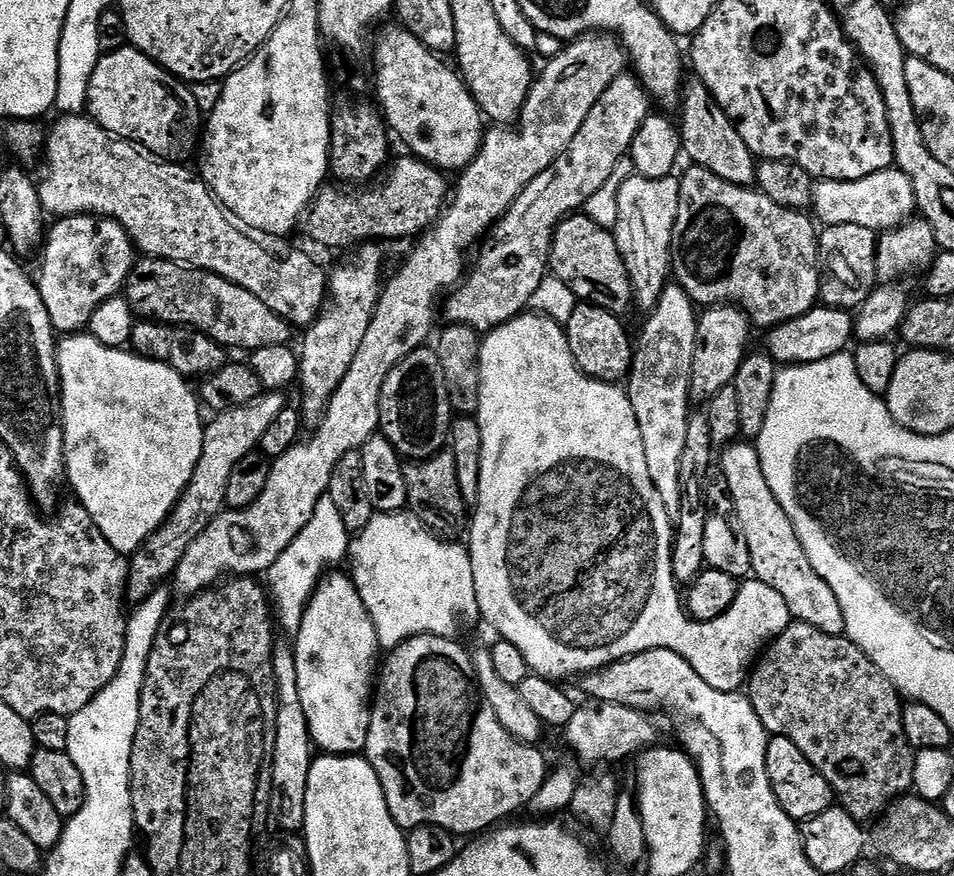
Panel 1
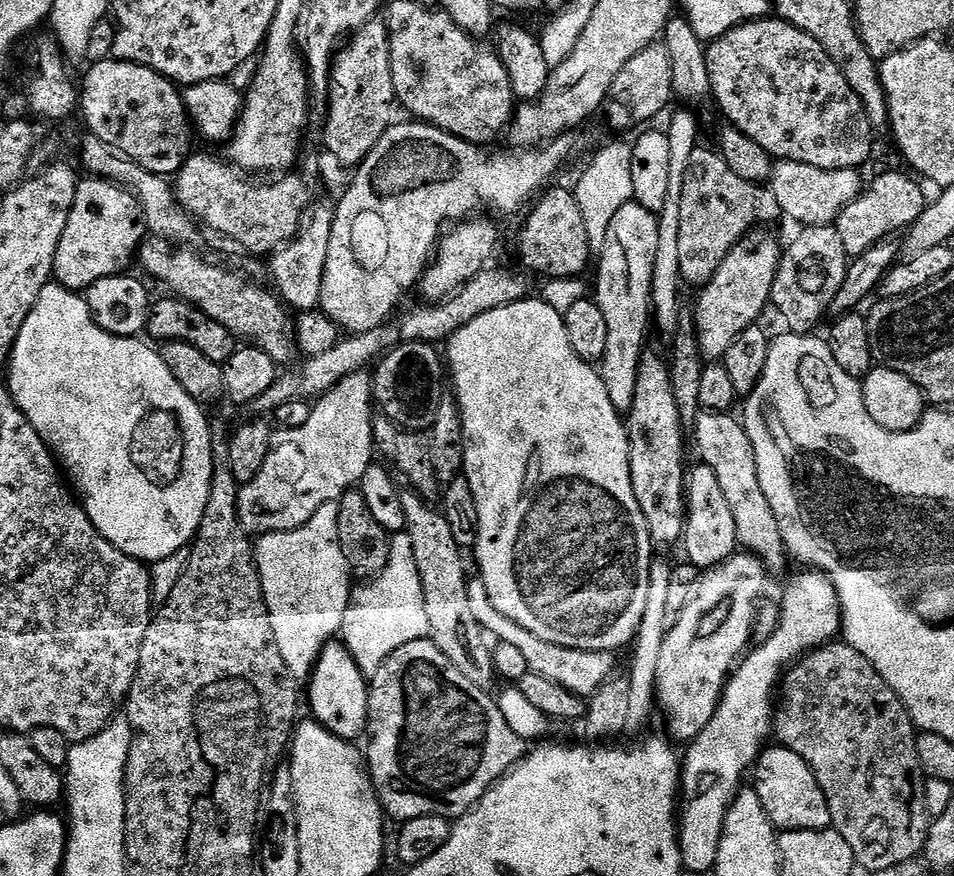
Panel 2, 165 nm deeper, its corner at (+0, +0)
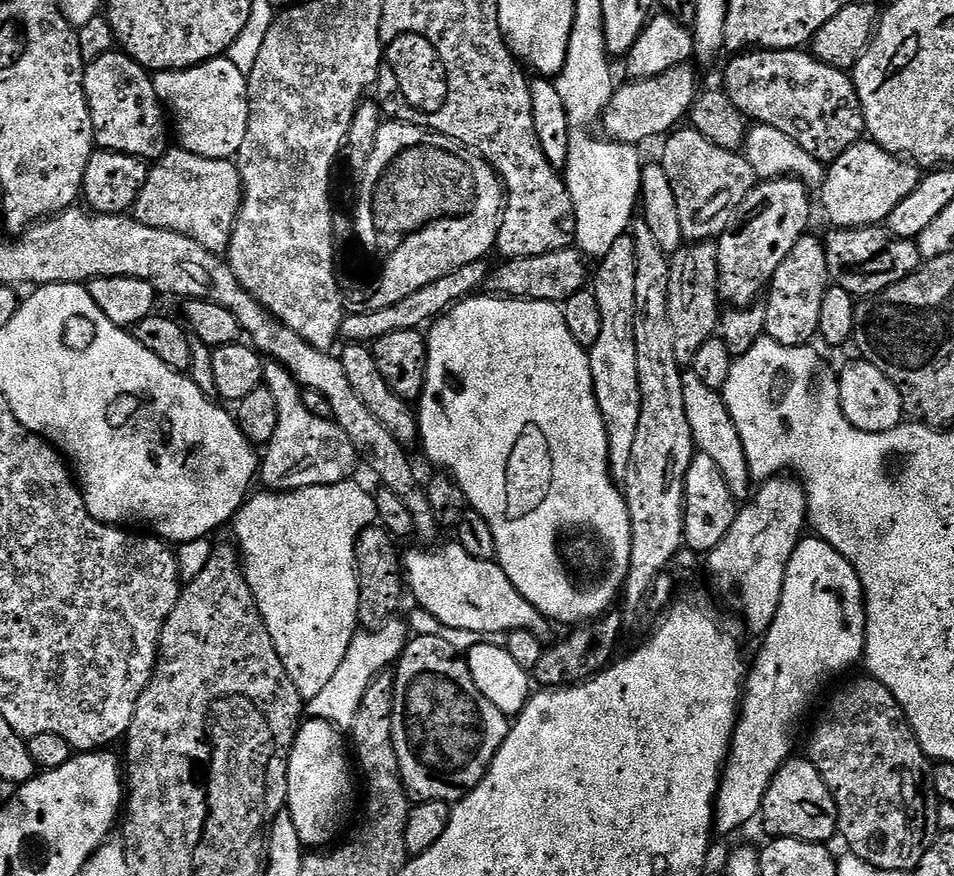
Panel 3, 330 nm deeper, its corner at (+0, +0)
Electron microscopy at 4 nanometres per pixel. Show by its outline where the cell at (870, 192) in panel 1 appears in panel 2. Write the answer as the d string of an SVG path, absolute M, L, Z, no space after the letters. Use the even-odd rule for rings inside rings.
M776 160L772 166L770 187L785 217L797 220L800 226L832 226L842 210L860 197L860 175L855 168L822 170L793 160Z

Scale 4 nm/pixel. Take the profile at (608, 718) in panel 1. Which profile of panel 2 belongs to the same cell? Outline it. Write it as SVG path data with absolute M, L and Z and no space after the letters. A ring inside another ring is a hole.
M731 556L717 568L707 569L701 575L691 600L679 618L672 621L659 657L656 695L659 707L664 707L668 715L673 741L696 740L698 734L706 730L710 718L714 718L729 676L753 643L758 609L765 599L764 587L768 584L768 576L769 569L756 556Z

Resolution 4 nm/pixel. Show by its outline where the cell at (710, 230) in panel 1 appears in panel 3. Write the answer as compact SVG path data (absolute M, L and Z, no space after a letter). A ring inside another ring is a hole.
M690 126L673 131L664 142L662 163L678 202L678 222L682 222L685 241L715 241L728 229L730 214L752 193L758 177L740 152L722 150L714 142L706 142Z

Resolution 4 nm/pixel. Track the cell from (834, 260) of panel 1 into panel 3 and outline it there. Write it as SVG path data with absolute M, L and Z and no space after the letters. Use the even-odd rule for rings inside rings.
M806 234L786 254L782 266L774 274L767 289L768 304L763 305L766 314L764 331L767 339L790 348L802 348L813 343L818 336L818 317L822 311L822 298L826 298L826 290L830 286L826 254L823 243L815 240L812 234Z

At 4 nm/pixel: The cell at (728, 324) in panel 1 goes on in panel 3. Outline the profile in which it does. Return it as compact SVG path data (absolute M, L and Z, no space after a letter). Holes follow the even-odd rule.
M791 178L766 180L757 183L752 193L742 202L742 206L736 209L734 215L731 217L728 229L718 237L718 243L716 244L716 249L718 250L718 270L720 271L720 299L725 305L734 308L747 308L755 305L757 303L756 295L758 295L760 291L761 295L761 293L771 285L774 274L778 270L778 266L782 266L782 262L786 259L786 254L790 254L790 250L794 250L796 243L809 231L808 219L812 216L812 204L808 201L808 192L809 189L801 184L799 180L793 180Z

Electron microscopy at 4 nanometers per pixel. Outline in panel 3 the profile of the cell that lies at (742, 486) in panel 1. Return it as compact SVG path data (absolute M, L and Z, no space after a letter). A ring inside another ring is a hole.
M688 374L684 376L682 402L686 410L686 422L690 424L692 441L696 444L697 449L710 454L718 470L722 470L722 478L726 478L726 486L730 486L732 497L738 502L747 501L753 491L754 481L748 469L746 454L742 450L742 442L728 414L728 408L724 405L723 395L710 390L710 386L698 382L696 376Z

